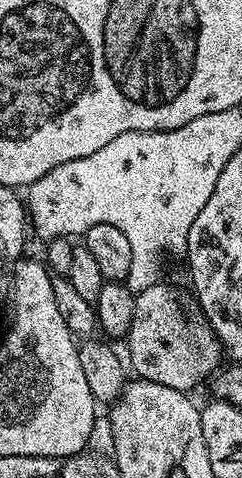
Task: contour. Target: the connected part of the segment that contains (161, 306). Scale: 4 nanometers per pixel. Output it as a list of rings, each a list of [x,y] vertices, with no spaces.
[[[160,281],[138,292],[134,299],[135,312],[131,315],[131,328],[127,331],[127,351],[131,354],[134,374],[140,379],[160,382],[170,389],[193,392],[207,374],[210,376],[220,366],[221,356],[219,338],[199,308],[194,294]]]

